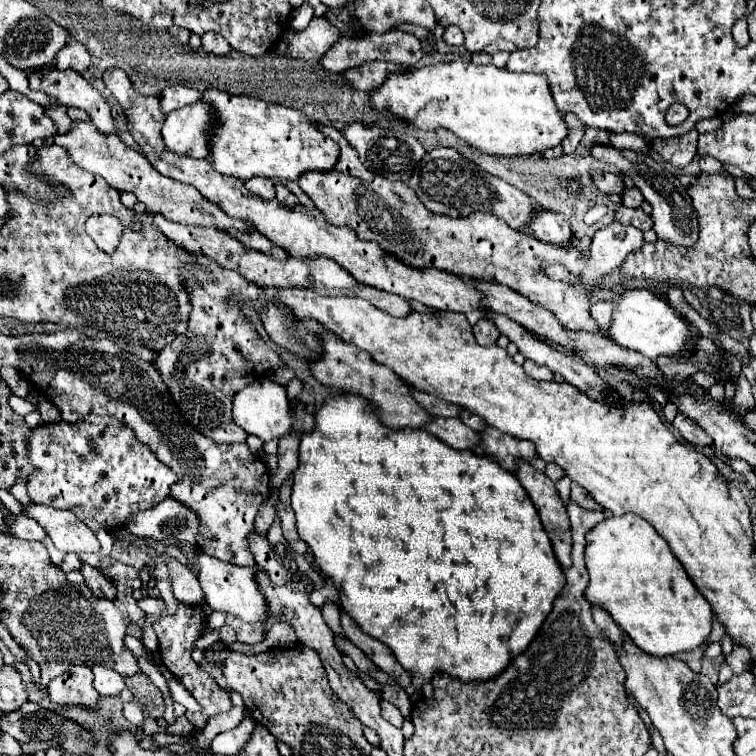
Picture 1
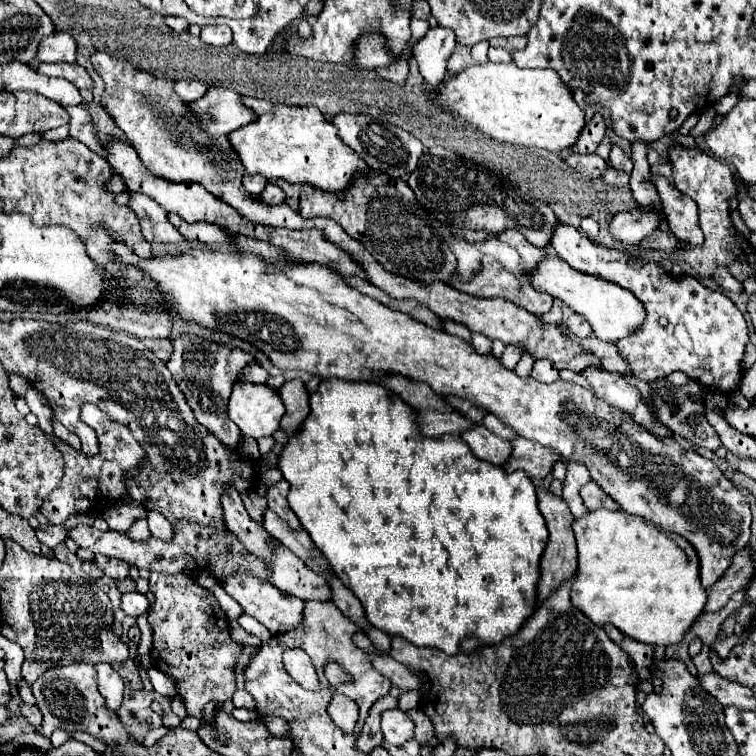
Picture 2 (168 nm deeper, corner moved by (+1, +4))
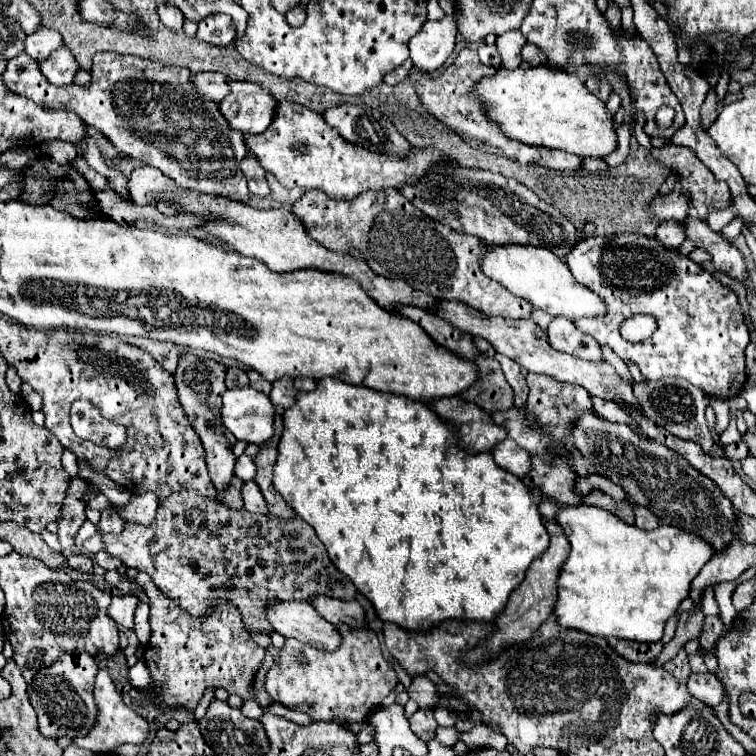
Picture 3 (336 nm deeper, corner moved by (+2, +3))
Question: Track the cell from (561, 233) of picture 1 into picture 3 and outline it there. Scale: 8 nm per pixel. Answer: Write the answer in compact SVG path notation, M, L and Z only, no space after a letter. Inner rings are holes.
M638 232L582 238L566 256L566 264L578 284L594 290L606 302L606 314L602 318L574 320L578 330L590 334L600 346L610 346L622 360L636 362L646 380L660 380L666 376L684 378L714 398L734 398L742 392L746 384L744 348L750 344L750 330L744 324L744 314L734 290L718 282L714 274L704 270L688 256L680 256L678 248L666 248L662 242L658 242L658 238ZM634 314L650 314L658 322L656 332L648 340L636 344L626 342L618 332L618 326Z

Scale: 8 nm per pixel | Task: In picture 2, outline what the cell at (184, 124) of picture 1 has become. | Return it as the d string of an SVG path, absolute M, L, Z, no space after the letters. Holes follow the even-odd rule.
M209 87L207 93L187 105L195 125L203 127L211 137L223 137L231 131L251 123L255 119L253 111L245 107L237 93L225 87Z

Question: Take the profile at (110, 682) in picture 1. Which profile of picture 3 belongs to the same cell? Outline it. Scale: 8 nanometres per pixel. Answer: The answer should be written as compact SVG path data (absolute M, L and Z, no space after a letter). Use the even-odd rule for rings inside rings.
M98 670L98 674L96 674L94 700L98 706L96 724L92 726L92 730L84 738L74 738L73 744L80 746L80 748L86 748L90 752L112 754L116 750L116 746L120 746L120 744L142 744L148 738L148 722L134 708L130 708L122 702L122 696L116 692L116 686L106 670Z

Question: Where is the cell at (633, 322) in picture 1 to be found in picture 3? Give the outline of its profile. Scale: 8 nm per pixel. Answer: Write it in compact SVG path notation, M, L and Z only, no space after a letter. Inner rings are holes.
M510 244L510 246L492 246L482 256L482 272L488 278L494 278L500 282L504 288L508 288L512 294L524 298L530 302L534 308L544 310L550 316L564 316L570 320L576 318L598 318L604 314L604 302L598 294L592 290L586 290L582 284L574 280L570 274L568 266L564 260L560 260L554 252L542 248L542 246L520 246L520 244Z

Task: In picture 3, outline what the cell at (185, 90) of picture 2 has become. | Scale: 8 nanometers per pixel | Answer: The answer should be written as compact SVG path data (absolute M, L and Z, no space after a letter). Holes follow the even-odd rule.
M198 72L194 74L192 80L204 98L212 98L220 102L226 94L230 94L228 78L222 72Z

